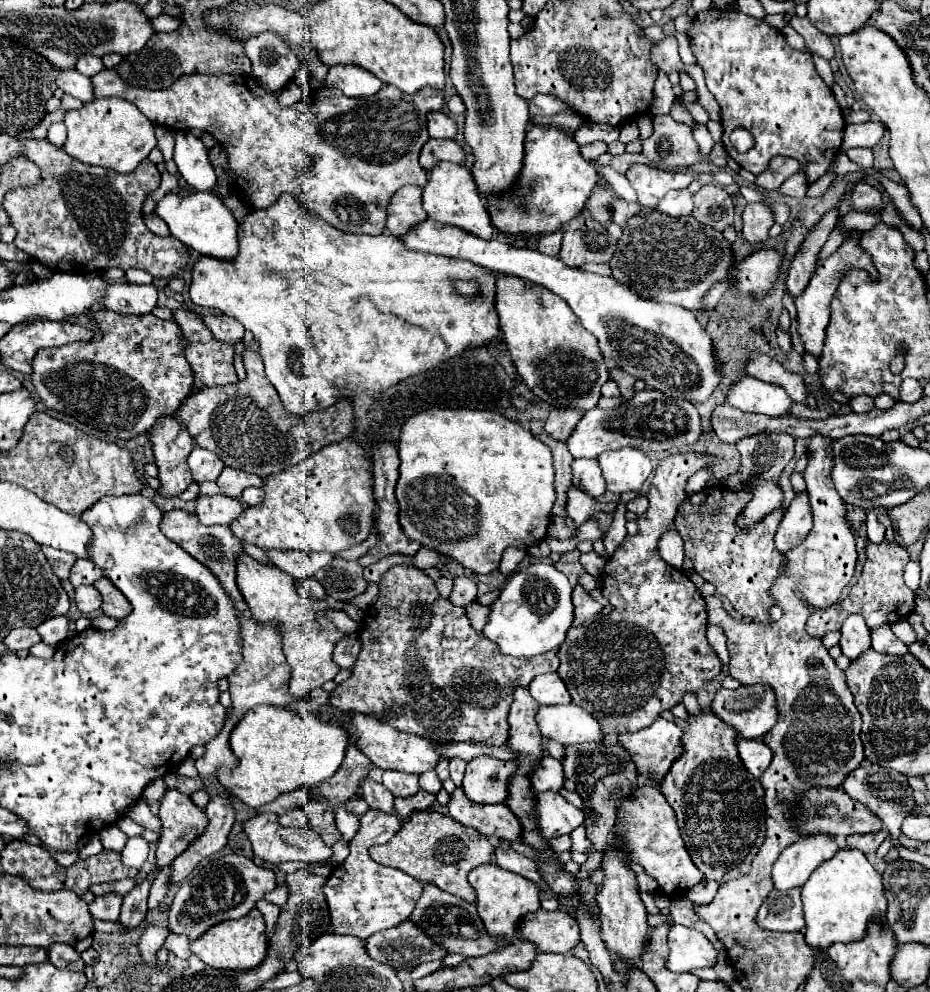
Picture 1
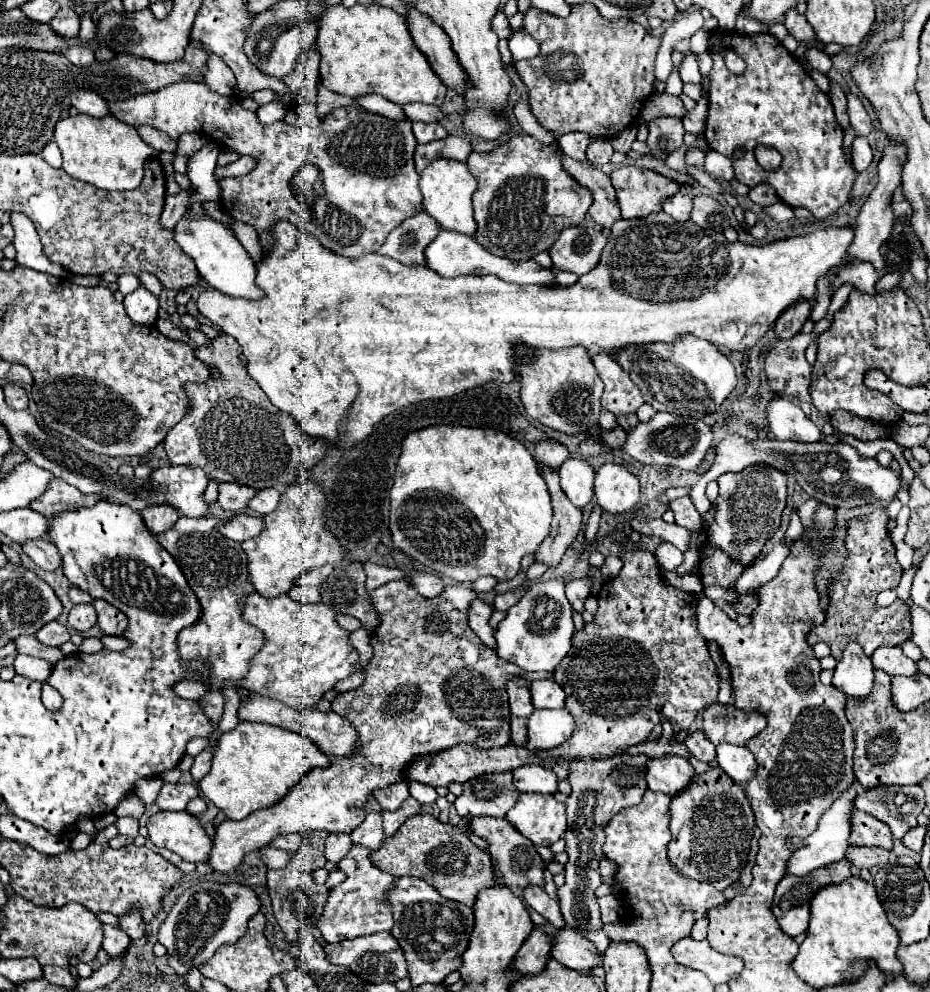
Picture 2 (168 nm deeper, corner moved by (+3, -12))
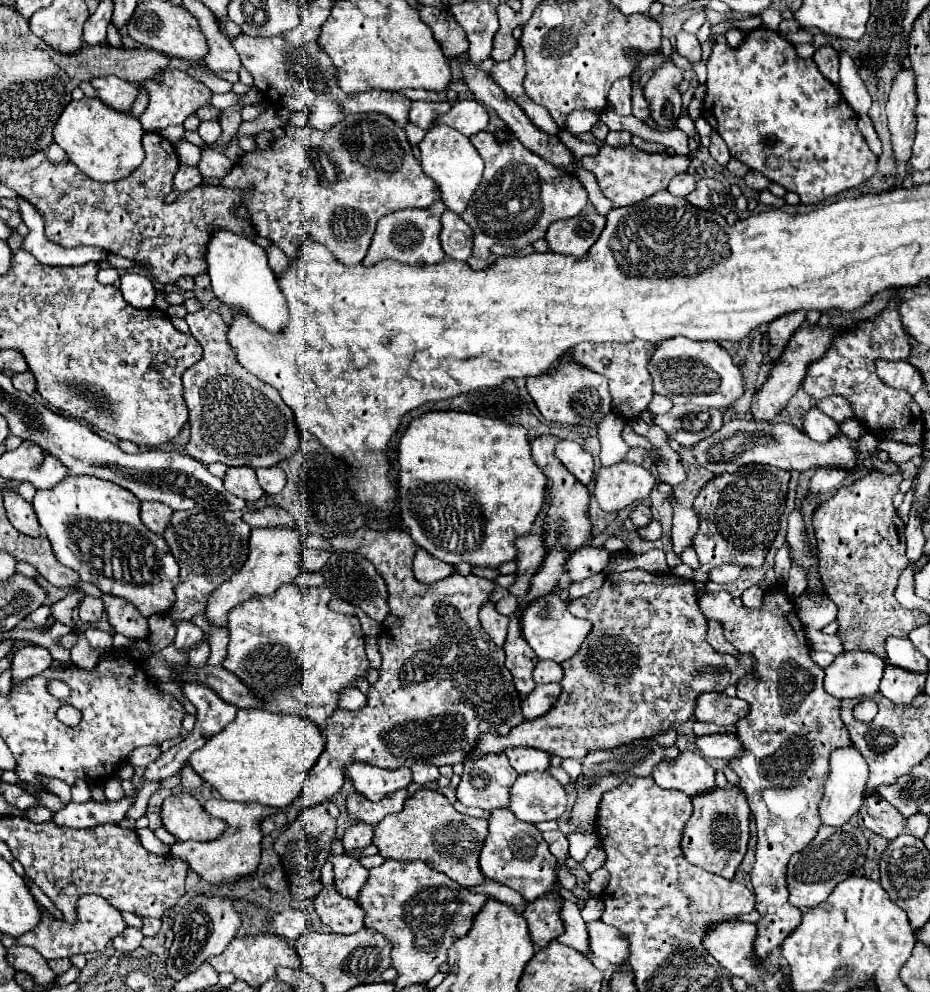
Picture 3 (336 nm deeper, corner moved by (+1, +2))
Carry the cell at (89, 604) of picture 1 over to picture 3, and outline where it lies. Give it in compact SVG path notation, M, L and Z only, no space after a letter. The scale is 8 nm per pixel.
M85 596L79 604L79 618L81 622L97 622L103 614L103 600L101 598L93 598L93 596Z

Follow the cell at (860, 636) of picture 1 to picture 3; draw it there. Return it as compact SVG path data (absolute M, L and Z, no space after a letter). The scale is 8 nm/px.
M871 650L843 652L825 668L825 690L839 700L875 694L885 664L885 658Z

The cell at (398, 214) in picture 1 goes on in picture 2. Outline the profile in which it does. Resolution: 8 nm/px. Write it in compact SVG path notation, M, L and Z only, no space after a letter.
M421 212L415 214L407 220L403 220L385 240L385 244L377 250L377 254L389 256L399 260L401 264L413 266L413 264L423 264L425 266L425 248L429 246L431 240L441 232L437 228L437 222Z

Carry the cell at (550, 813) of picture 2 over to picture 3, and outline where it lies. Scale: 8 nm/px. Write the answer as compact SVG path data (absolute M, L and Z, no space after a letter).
M549 772L521 774L511 786L509 810L523 822L537 824L559 820L565 814L565 808L565 788Z

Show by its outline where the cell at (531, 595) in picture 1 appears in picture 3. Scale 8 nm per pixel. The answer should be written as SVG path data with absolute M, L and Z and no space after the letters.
M557 590L543 594L543 596L535 598L533 602L529 602L521 610L519 620L521 620L521 634L523 634L525 642L531 646L531 650L537 654L537 658L539 660L553 660L557 664L571 658L575 654L575 650L579 650L579 644L583 642L583 638L591 630L591 622L587 622L583 618L575 618L567 610L567 606L561 600Z

